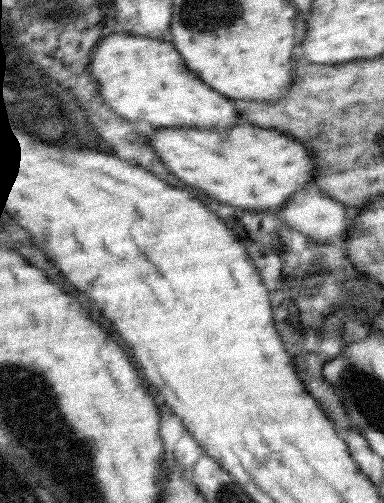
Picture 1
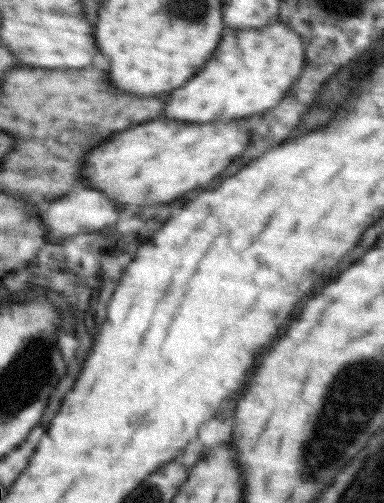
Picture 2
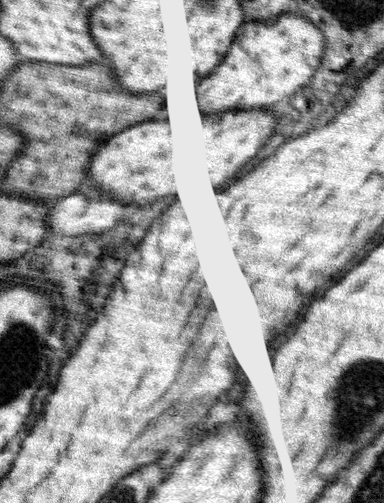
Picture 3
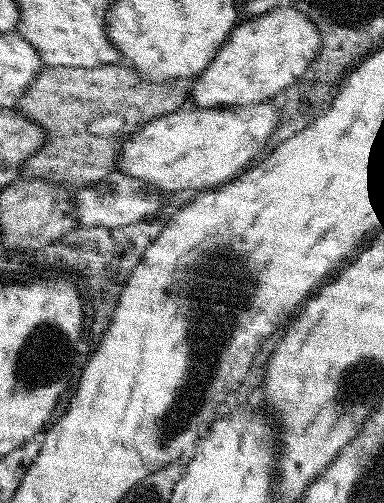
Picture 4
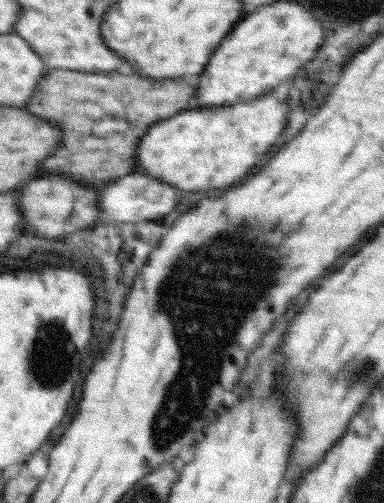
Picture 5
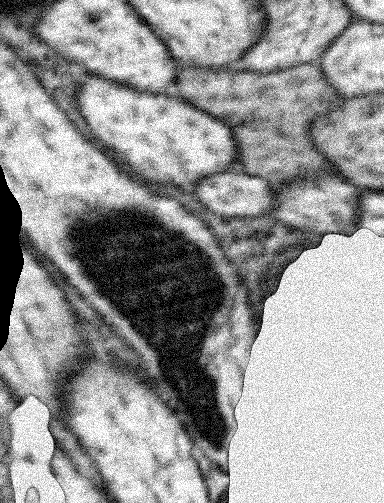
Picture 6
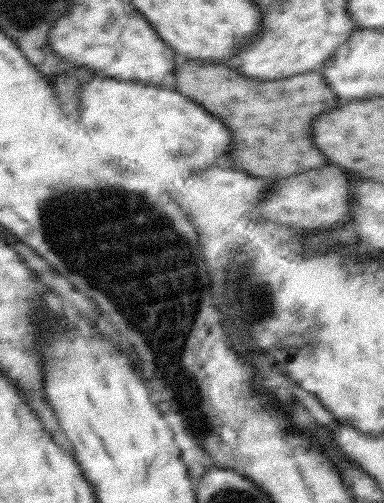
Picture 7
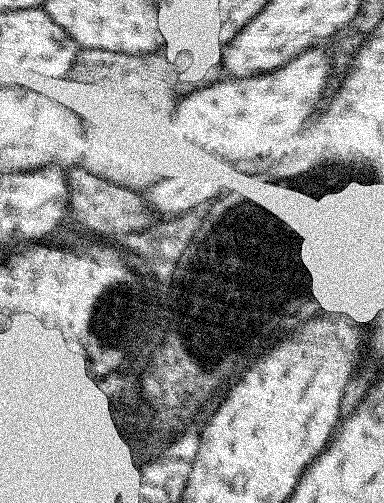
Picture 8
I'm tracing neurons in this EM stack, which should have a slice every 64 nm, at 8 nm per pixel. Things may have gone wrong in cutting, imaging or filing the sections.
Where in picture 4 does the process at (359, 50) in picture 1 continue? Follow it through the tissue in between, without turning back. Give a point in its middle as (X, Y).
(63, 15)

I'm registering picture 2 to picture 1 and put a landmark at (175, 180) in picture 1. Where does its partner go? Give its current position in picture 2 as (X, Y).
(208, 182)

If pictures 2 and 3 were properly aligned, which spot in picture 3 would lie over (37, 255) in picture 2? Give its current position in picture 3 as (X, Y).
(21, 256)

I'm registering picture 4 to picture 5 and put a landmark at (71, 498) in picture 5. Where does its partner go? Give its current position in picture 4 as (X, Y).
(67, 487)

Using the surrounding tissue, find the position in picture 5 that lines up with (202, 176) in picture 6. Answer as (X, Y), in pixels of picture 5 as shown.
(182, 176)

